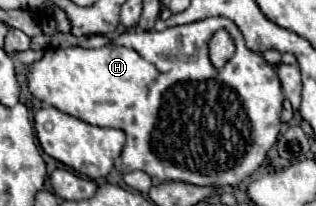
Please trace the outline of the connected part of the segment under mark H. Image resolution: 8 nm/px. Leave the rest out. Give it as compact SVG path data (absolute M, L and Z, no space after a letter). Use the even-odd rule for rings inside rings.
M210 17L160 32L132 29L122 33L116 43L108 43L98 49L46 49L44 57L32 65L32 73L28 75L30 93L42 103L90 125L122 129L126 133L122 171L144 171L150 175L152 185L166 181L218 187L238 185L260 169L282 127L282 87L276 71L264 61L262 55L244 45L242 33L230 19ZM218 29L228 29L236 43L234 57L220 71L214 69L208 59L208 39Z

